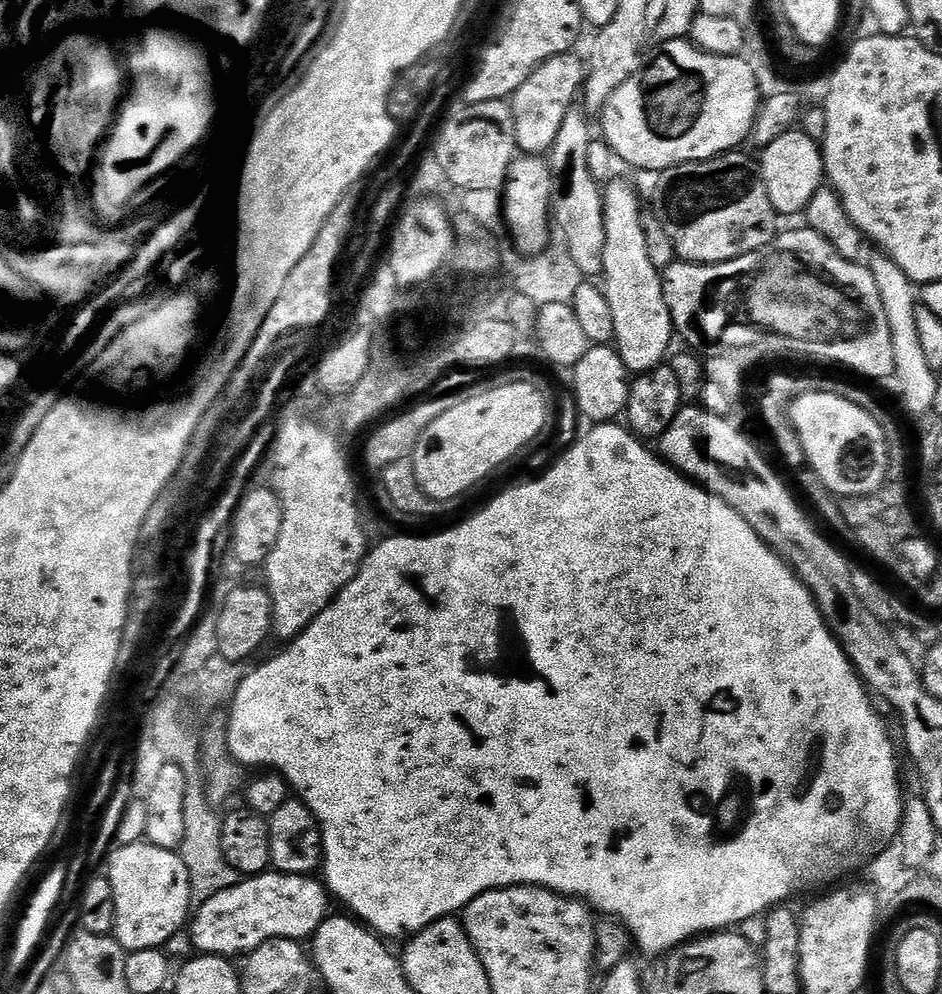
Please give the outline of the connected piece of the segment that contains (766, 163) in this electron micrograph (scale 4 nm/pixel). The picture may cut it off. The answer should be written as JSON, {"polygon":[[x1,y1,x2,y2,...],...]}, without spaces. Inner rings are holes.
{"polygon":[[793,130,782,134,770,146,763,149,758,156,760,176,770,194,774,210,781,216,799,217,807,208,810,198,822,187,824,175,824,153,817,141,811,140,805,132]]}

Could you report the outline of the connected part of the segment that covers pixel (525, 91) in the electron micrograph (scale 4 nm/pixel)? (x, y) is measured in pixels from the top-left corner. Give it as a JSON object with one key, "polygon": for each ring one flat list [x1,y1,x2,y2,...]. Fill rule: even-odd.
{"polygon":[[575,51,563,52,542,62,510,97,514,122,518,126,520,152,529,156,540,156,551,149,566,114,581,99,586,81,586,60]]}

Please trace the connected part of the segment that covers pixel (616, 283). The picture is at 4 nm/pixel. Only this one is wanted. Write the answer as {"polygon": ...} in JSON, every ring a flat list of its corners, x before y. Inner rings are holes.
{"polygon":[[624,178,615,180,603,189,606,250,602,276,608,279,606,295,610,312,614,314,614,347,629,373,639,374,665,363,668,347,674,341,674,329,670,306,664,297,662,272,655,268,647,249,649,229,644,228,640,196,626,181]]}

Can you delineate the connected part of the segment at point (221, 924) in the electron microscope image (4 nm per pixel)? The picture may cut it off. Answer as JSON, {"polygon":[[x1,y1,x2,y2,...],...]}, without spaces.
{"polygon":[[269,870,260,876,241,879,239,884,199,905,197,914,195,911,190,920,193,949,206,956,237,958,258,950,262,942,274,938,307,941,328,919,328,900,327,887,312,876,288,876,285,872]]}

